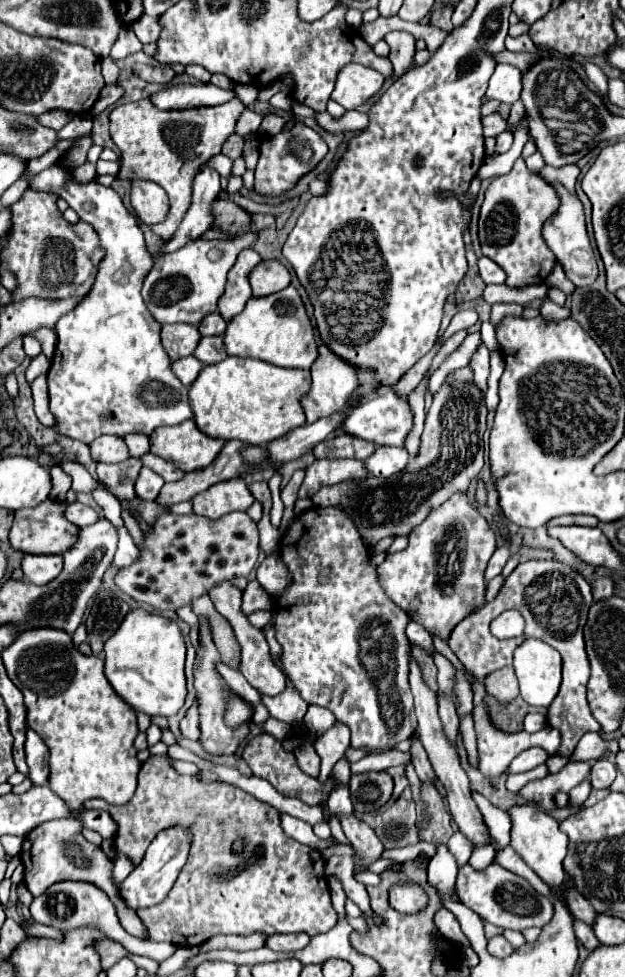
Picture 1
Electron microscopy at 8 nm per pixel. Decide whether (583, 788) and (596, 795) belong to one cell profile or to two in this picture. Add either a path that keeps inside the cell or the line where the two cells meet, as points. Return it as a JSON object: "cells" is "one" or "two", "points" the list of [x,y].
{"cells":"two","points":[[569,807],[575,807],[579,806],[580,804],[583,804],[591,794],[592,789]]}

